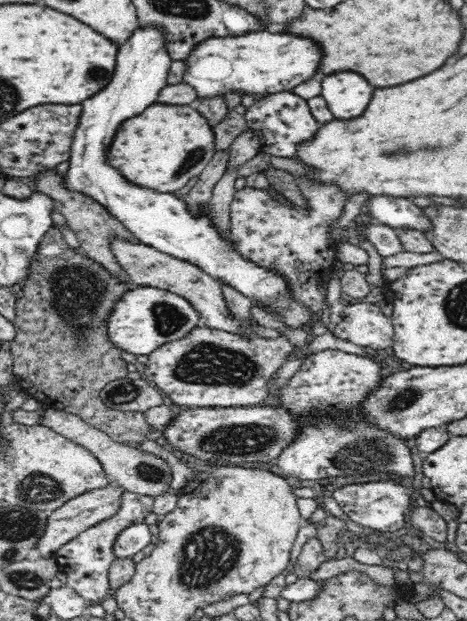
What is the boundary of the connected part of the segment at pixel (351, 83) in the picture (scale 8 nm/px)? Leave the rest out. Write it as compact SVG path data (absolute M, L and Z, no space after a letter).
M335 73L323 77L321 96L335 120L352 121L365 114L373 87L355 73Z

